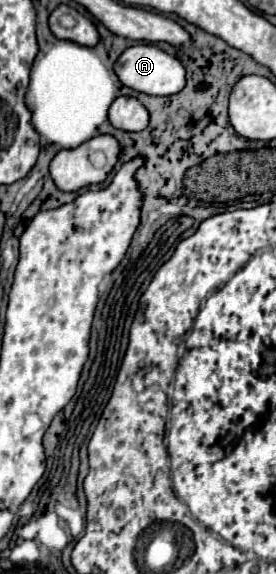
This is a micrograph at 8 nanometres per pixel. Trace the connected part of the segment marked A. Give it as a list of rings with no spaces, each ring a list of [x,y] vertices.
[[[137,44],[137,46],[127,48],[115,62],[115,72],[125,86],[137,92],[151,94],[151,96],[171,96],[171,94],[181,92],[185,86],[183,64],[175,56],[169,56],[167,52],[163,52],[161,48],[153,44]]]

